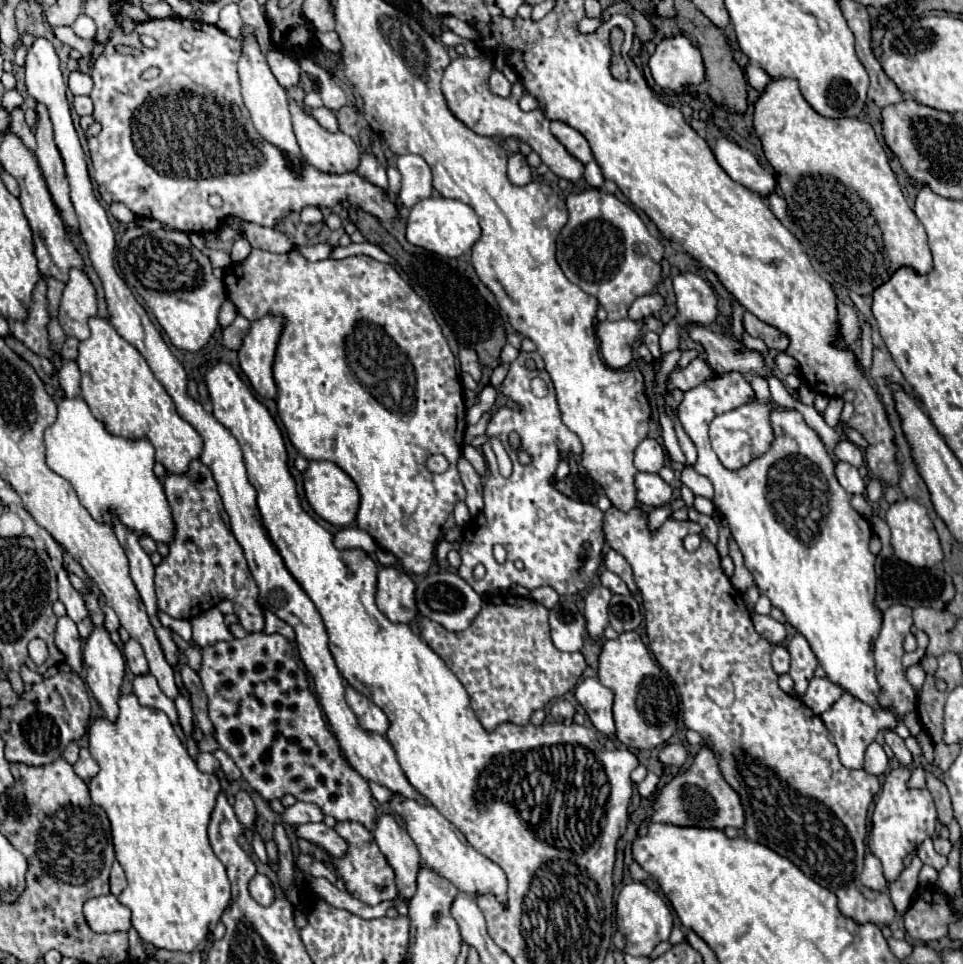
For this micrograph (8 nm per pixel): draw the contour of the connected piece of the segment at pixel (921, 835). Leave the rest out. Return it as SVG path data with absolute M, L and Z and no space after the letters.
M896 768L892 770L878 794L874 812L872 812L872 832L870 832L870 852L882 862L884 876L888 882L896 880L898 874L904 870L904 856L912 850L916 850L928 836L934 834L936 826L936 808L934 800L928 790L910 790L906 788L906 780L910 778L908 768Z

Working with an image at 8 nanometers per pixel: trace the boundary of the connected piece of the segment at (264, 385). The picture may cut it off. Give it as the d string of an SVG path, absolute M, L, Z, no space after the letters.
M264 316L252 322L242 348L238 350L238 362L254 390L264 398L276 398L276 384L272 376L272 362L282 332L282 318Z

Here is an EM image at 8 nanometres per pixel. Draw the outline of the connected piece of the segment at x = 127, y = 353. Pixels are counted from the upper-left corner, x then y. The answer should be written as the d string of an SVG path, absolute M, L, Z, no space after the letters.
M94 316L88 320L88 324L92 334L80 342L76 358L82 374L82 398L112 434L124 438L148 438L156 448L156 462L164 464L172 474L184 474L188 464L202 452L200 434L178 416L172 398L154 378L144 356L130 342L118 336L106 318Z

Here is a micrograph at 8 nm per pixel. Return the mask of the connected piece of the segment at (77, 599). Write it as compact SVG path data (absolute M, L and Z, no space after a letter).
M58 572L58 600L66 606L66 614L78 624L88 616L88 610L80 592L76 592L68 580L68 572Z

